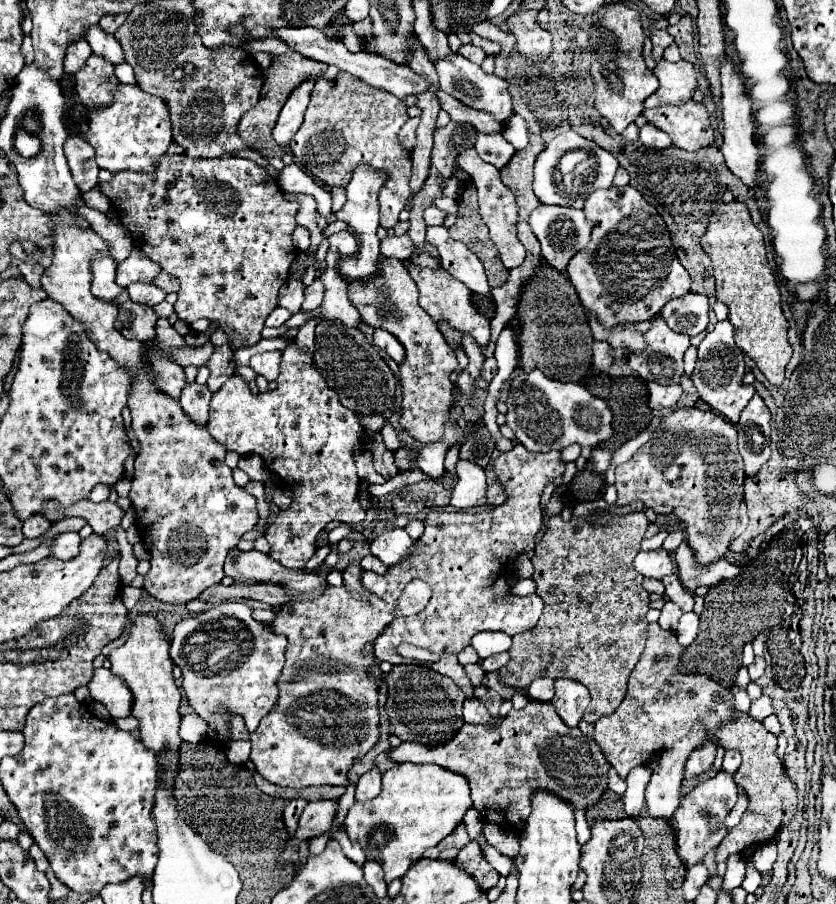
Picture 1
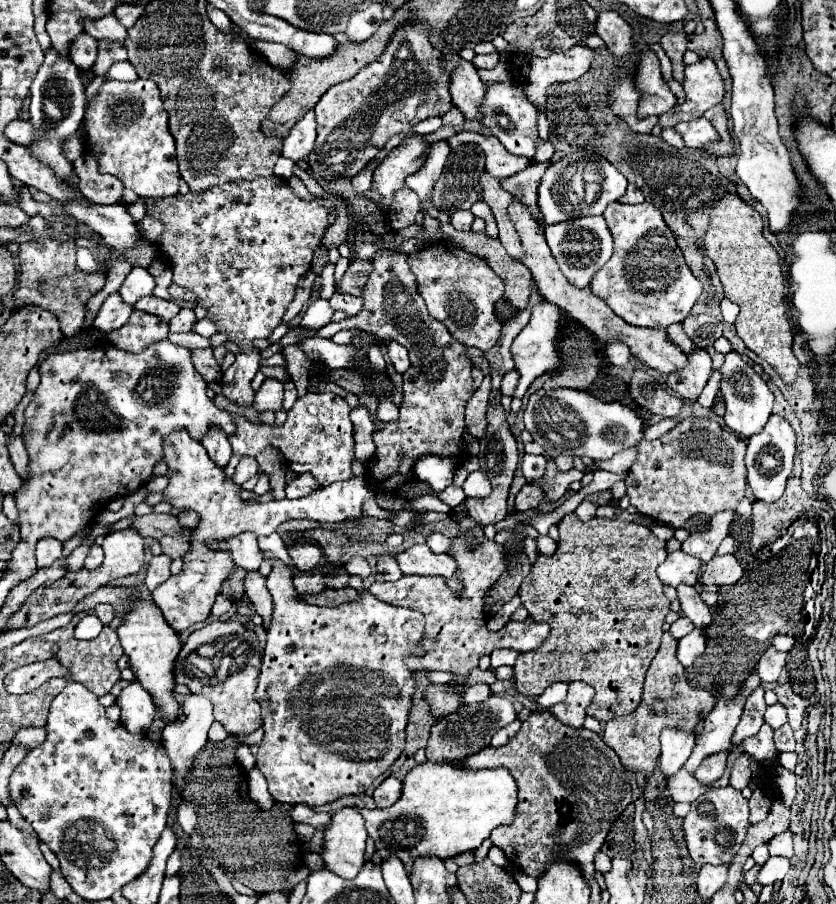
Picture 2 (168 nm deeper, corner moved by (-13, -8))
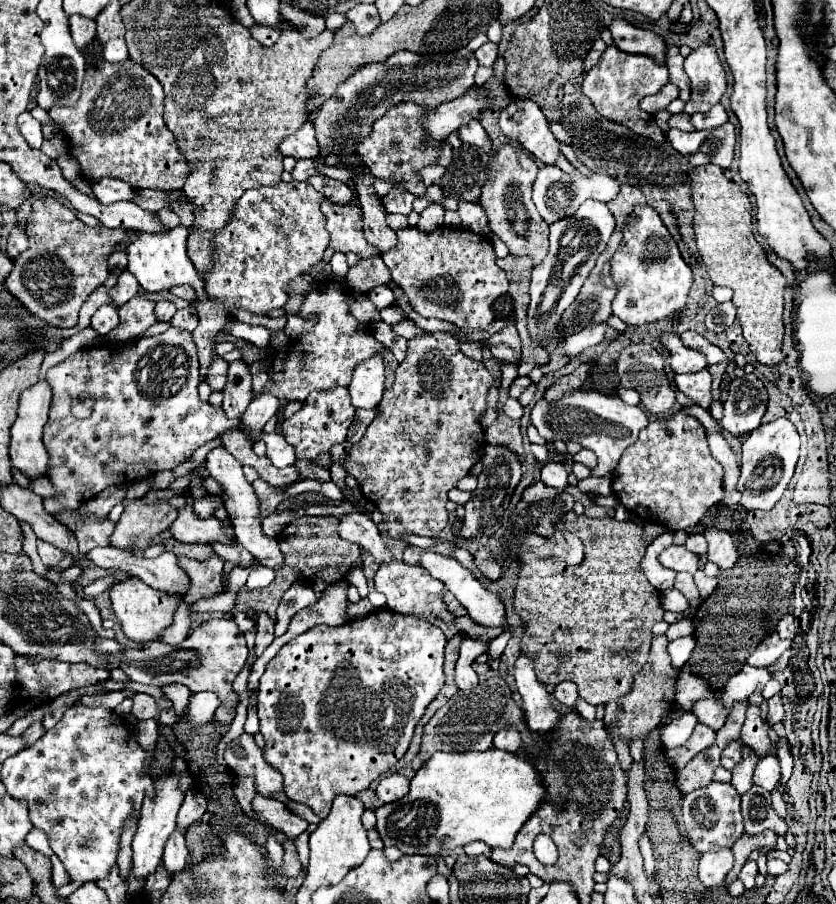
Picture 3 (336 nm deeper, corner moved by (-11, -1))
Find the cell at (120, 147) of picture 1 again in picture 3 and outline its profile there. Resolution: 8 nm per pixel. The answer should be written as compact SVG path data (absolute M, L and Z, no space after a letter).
M132 59L122 63L100 61L100 65L90 65L84 75L82 95L72 107L52 107L50 117L54 123L64 127L70 155L78 161L82 177L88 181L98 181L102 177L114 177L130 183L134 189L160 189L176 191L182 189L190 175L190 165L180 153L172 131L164 123L164 91L152 73Z

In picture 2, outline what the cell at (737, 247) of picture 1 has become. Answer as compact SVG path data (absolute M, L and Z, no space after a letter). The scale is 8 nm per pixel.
M738 196L722 198L710 212L710 228L704 238L706 254L716 264L726 298L740 306L736 318L738 336L744 344L766 360L786 386L798 378L800 362L792 352L792 328L784 306L784 276L778 262L778 252L762 234L760 214Z

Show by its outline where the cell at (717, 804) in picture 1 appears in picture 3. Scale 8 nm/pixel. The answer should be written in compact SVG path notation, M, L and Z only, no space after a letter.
M710 783L704 789L696 789L684 797L682 805L684 829L688 841L696 847L696 851L706 853L710 849L732 847L738 837L744 835L744 823L740 813L740 795L730 783Z

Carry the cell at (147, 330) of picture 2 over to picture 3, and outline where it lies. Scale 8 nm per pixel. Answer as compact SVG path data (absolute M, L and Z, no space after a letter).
M144 295L132 297L126 305L118 309L118 313L120 313L120 325L108 335L108 339L116 343L138 339L150 325L156 323L154 301L146 299Z

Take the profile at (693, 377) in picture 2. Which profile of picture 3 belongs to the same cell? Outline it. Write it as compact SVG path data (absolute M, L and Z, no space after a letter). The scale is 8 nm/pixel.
M708 369L702 373L690 373L690 375L676 375L676 387L688 395L696 405L710 411L714 399L712 399L712 377Z

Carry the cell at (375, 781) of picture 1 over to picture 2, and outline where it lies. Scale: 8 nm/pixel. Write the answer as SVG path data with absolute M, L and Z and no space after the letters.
M388 776L386 780L382 780L382 784L376 786L374 790L374 802L376 802L376 808L388 808L392 806L398 798L400 798L400 780L396 780L394 776Z

